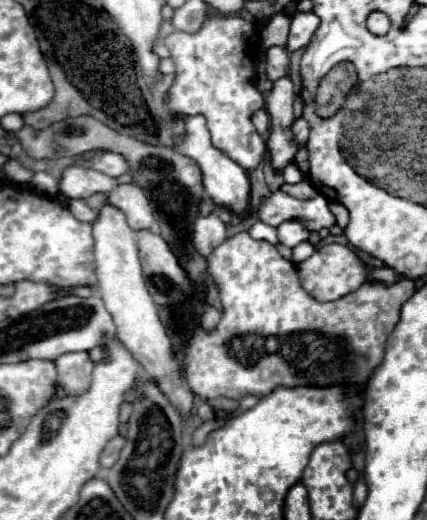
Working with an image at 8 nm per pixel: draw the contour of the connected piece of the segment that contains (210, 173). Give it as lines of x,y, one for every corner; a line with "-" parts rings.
175,115
173,119
183,119
183,123
185,123
183,133
175,137
175,149
181,155
187,155
189,159
195,159
195,163
199,163
201,173
203,173
203,187
205,187
207,197
213,203
227,205
235,213
243,213
247,209
247,201
249,201
249,177
247,177
247,171
241,169
233,159
223,155
223,151
213,147
211,135
207,131
207,121
203,119
203,115
181,115
181,117

